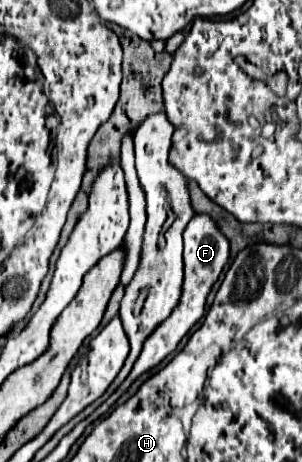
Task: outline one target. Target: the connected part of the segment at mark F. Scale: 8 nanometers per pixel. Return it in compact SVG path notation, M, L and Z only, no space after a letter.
M194 215L192 221L188 223L186 231L184 231L184 283L182 283L182 297L180 297L178 305L174 307L174 311L170 313L170 317L166 321L162 321L162 325L158 325L150 333L150 337L144 341L142 353L140 353L138 361L134 363L134 371L132 371L134 379L138 375L142 375L144 371L156 367L164 357L168 357L178 347L180 339L190 331L190 327L204 315L206 297L212 291L212 285L218 281L218 275L220 275L222 267L228 261L228 255L230 255L230 243L218 231L216 223L208 215L202 215L202 217Z

